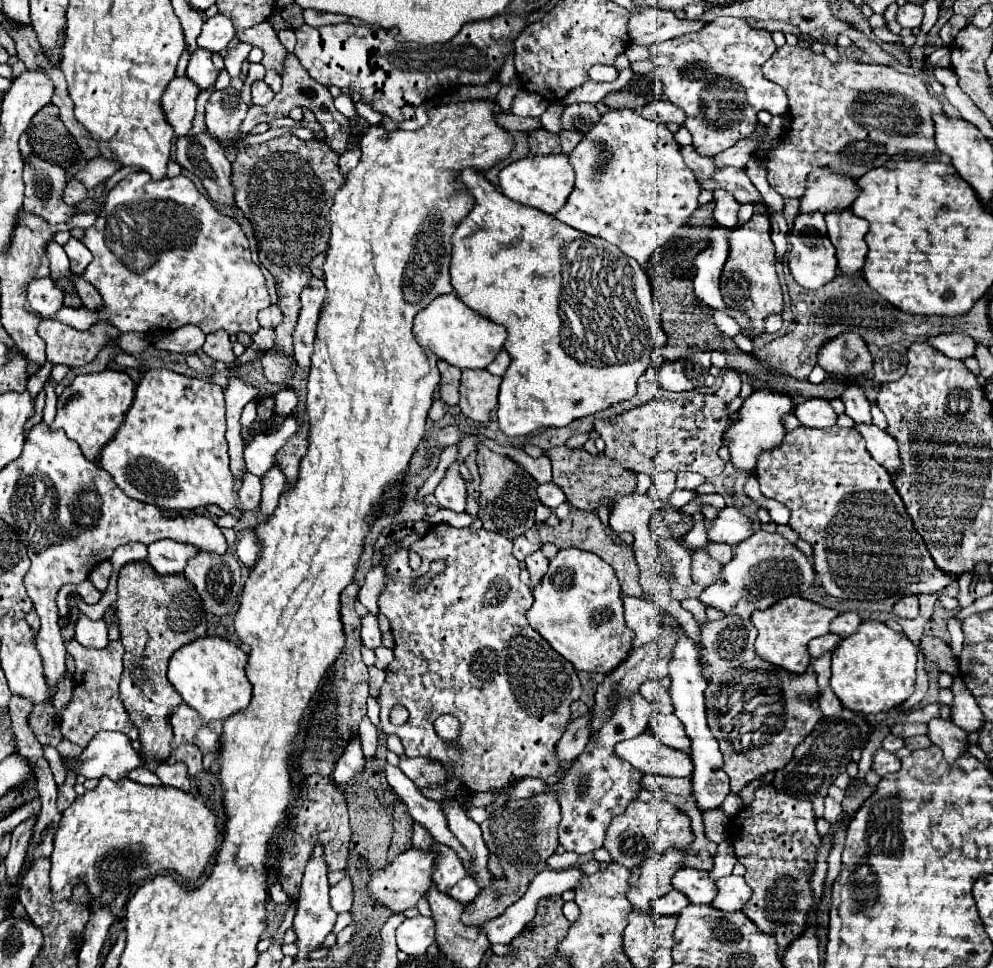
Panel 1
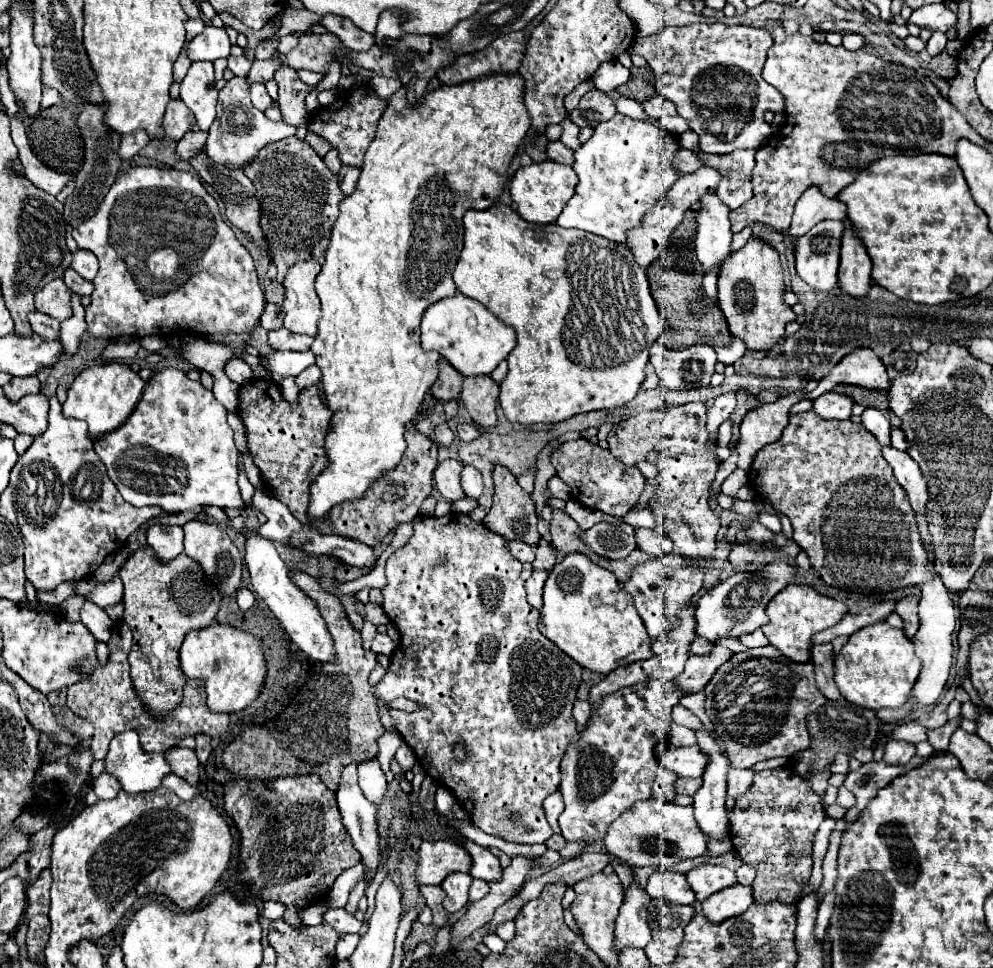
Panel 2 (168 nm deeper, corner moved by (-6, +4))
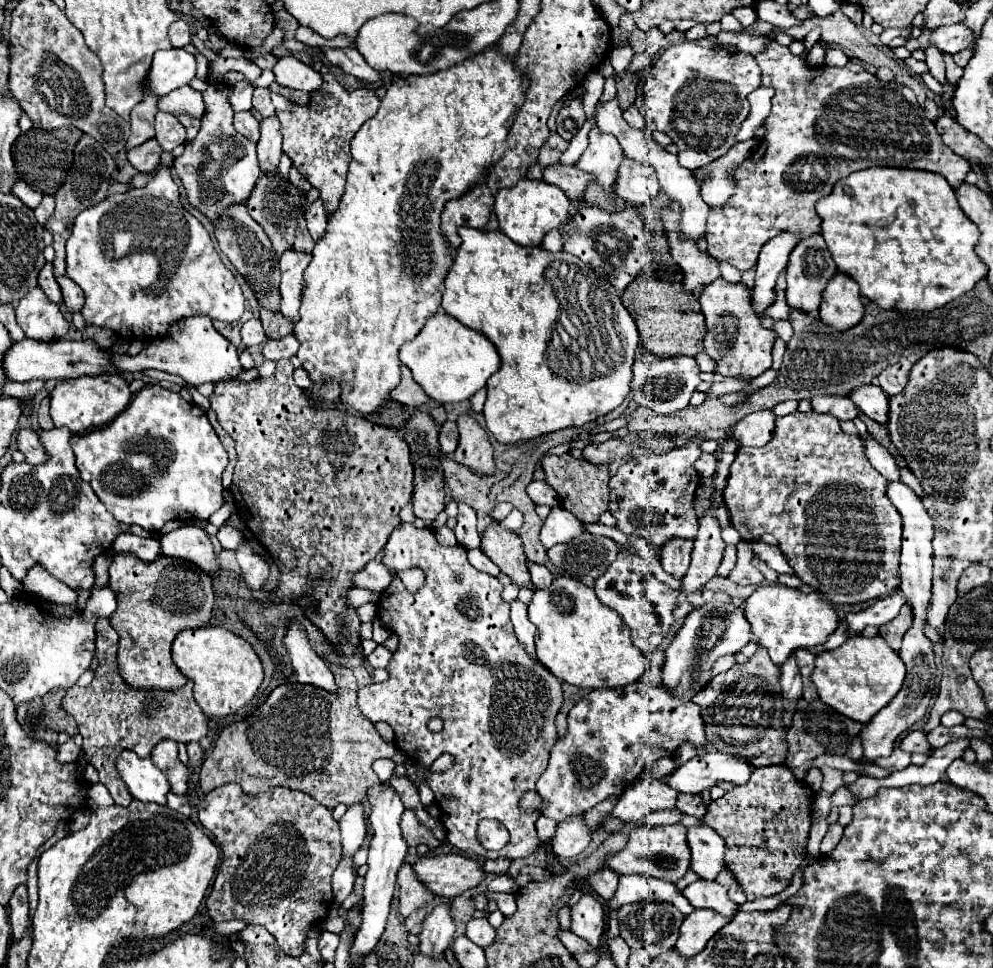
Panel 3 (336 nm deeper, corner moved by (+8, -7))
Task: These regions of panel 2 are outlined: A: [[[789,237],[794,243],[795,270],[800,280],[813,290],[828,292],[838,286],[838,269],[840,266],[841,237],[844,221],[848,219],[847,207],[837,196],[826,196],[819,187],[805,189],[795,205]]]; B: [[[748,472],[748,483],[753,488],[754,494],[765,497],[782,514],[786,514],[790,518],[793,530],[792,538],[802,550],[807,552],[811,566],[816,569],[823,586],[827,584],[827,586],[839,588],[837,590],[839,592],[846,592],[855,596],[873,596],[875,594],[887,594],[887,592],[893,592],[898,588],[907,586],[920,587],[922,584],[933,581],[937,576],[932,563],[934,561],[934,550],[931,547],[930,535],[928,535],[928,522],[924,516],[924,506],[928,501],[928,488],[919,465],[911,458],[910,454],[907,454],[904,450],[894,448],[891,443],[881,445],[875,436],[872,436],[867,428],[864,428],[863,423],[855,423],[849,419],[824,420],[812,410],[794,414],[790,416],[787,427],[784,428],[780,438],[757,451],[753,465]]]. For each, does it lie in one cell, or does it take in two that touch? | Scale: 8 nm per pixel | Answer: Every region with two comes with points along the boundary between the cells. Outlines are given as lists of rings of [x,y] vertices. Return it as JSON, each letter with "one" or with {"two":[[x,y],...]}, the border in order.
{"A":{"two":[[843,221],[839,219],[823,219],[818,221],[801,235],[795,243]]},"B":{"two":[[882,445],[882,458],[891,468],[916,514],[918,532],[931,561]]}}

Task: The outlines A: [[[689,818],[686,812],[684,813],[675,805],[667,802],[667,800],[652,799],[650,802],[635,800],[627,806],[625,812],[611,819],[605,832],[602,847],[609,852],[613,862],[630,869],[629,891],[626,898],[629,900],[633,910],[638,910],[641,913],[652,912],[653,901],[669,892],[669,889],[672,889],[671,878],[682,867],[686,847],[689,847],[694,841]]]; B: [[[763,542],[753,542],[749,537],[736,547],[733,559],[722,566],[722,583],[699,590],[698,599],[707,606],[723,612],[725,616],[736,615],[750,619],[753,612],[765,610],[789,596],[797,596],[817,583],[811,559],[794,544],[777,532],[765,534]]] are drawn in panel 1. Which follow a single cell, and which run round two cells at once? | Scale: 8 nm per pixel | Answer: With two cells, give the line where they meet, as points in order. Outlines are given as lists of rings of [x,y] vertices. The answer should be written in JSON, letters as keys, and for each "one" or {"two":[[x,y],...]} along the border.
{"A":{"two":[[685,849],[670,847],[662,853],[649,856],[630,869]]},"B":"one"}

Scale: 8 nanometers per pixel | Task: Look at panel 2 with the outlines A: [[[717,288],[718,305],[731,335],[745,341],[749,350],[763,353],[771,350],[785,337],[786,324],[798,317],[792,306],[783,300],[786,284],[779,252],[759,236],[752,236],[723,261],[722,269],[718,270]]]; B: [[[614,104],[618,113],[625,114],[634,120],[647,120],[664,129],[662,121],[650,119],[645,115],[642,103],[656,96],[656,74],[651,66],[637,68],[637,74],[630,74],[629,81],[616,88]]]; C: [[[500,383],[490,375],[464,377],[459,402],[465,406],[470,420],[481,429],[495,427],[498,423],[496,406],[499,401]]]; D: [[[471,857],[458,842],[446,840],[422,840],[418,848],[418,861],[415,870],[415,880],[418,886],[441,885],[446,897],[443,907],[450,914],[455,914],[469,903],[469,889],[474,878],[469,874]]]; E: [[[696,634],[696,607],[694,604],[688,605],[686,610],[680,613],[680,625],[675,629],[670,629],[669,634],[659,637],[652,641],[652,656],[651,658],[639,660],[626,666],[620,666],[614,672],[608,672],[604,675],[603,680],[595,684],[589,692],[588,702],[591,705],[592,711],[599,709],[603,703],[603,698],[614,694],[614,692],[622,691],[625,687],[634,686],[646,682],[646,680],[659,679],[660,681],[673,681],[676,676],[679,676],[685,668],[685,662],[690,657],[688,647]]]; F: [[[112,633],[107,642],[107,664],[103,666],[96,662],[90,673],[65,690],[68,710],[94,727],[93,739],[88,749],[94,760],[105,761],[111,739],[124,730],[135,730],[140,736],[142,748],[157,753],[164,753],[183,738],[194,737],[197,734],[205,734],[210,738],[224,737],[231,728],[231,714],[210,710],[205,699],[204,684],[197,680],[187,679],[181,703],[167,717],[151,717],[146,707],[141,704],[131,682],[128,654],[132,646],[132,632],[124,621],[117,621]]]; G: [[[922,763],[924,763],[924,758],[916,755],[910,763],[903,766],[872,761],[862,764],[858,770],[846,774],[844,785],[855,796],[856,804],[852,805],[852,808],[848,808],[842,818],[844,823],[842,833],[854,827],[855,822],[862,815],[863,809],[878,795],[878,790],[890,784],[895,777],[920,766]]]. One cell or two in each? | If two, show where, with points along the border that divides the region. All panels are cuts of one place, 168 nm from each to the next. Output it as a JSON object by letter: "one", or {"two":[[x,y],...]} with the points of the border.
{"A":"one","B":{"two":[[617,95],[631,97],[640,104]]},"C":"one","D":{"two":[[468,872],[453,871],[441,884]]},"E":"one","F":"one","G":"one"}

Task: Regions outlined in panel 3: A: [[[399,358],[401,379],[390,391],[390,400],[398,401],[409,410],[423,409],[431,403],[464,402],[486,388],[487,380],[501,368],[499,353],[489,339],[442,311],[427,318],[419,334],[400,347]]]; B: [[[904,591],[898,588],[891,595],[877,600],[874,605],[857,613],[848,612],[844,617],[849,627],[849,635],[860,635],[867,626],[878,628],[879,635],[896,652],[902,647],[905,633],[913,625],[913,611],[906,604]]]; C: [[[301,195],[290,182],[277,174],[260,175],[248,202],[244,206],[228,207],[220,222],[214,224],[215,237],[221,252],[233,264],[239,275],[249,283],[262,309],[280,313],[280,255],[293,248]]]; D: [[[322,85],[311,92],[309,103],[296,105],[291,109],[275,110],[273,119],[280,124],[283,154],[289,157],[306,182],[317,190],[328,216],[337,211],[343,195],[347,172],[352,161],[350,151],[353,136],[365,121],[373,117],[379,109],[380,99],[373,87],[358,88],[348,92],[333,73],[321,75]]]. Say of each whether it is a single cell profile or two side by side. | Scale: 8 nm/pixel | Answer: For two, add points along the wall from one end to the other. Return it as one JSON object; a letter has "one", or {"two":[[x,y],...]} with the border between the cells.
{"A":{"two":[[402,364],[409,370],[412,378],[431,402]]},"B":{"two":[[905,604],[900,607],[897,614],[877,627]]},"C":{"two":[[245,205],[246,211],[262,228],[279,256]]},"D":"one"}

